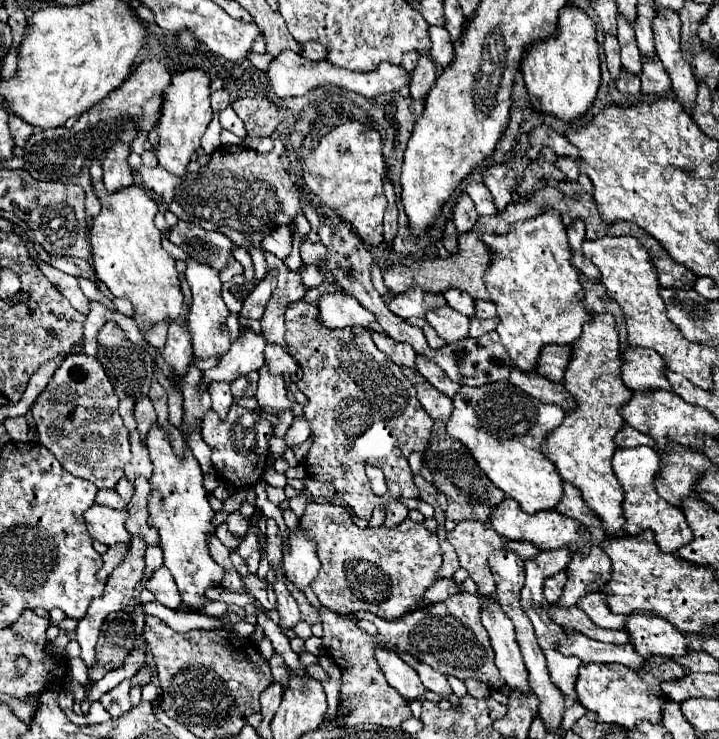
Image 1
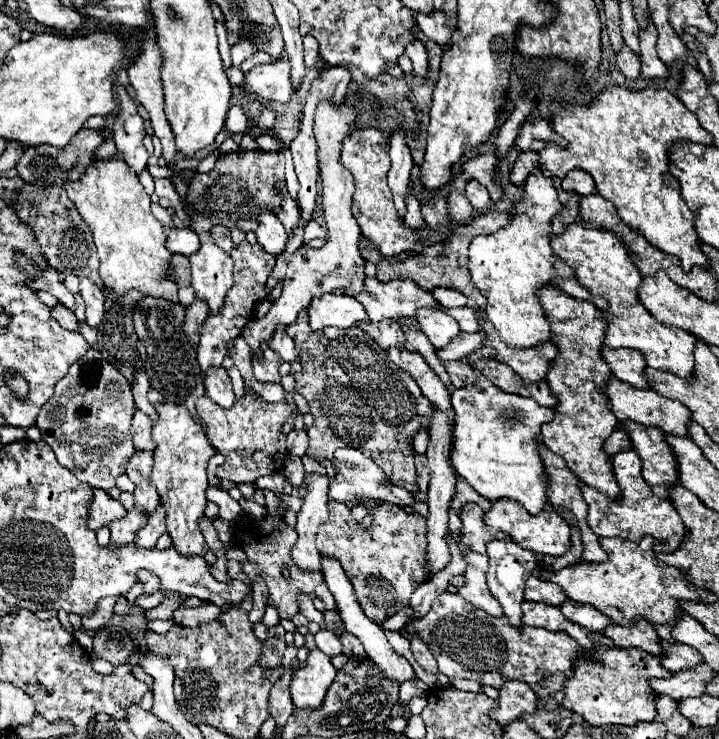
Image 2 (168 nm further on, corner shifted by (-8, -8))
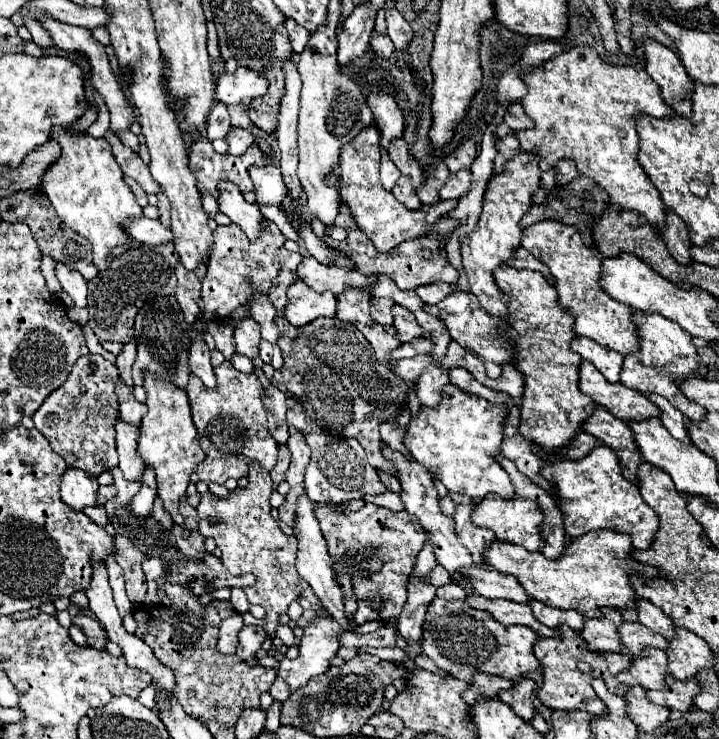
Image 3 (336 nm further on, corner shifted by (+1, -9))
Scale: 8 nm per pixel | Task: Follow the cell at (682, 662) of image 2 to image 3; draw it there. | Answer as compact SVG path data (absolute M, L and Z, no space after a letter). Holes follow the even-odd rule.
M621 623L619 627L619 635L625 643L625 651L629 655L645 655L645 649L661 649L667 651L669 649L669 641L663 639L661 635L655 635L653 631L647 631L647 627L643 627L641 623Z

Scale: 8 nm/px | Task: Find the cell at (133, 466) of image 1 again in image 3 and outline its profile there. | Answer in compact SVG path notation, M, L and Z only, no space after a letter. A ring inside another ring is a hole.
M119 383L117 387L117 397L119 397L119 411L121 411L121 421L133 427L141 425L143 415L147 413L145 403L137 403L133 397L133 389L127 387L125 383Z

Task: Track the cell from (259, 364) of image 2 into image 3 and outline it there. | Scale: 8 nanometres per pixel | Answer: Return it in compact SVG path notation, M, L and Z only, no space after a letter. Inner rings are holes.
M247 317L243 319L235 331L235 345L237 345L237 353L239 355L245 355L249 359L255 359L259 357L259 341L261 341L261 331L259 331L259 325Z

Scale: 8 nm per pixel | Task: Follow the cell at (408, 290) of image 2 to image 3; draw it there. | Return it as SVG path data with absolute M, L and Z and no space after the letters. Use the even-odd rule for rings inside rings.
M311 255L303 257L303 263L299 265L299 277L317 293L331 291L333 295L339 295L349 287L355 287L355 289L367 293L367 285L375 283L373 277L365 277L359 271L345 271L339 267L327 267Z

